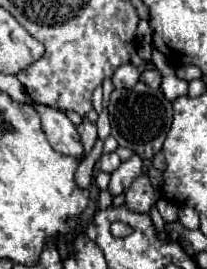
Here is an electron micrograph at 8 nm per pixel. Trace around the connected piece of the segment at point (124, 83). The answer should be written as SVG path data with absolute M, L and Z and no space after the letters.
M123 64L123 66L119 66L115 70L113 84L115 84L115 88L131 88L131 86L135 86L139 82L139 78L141 78L141 74L139 74L137 66Z

